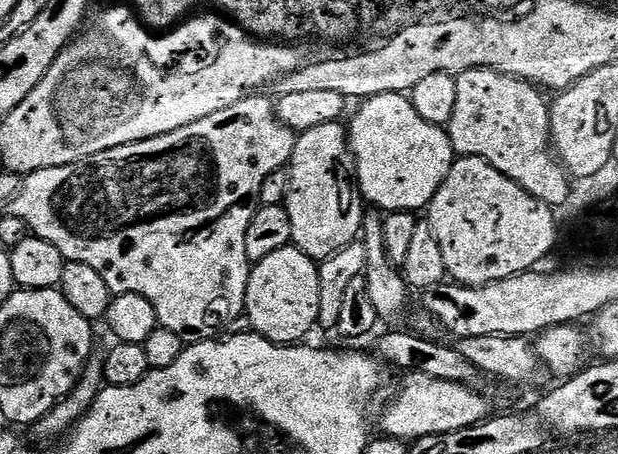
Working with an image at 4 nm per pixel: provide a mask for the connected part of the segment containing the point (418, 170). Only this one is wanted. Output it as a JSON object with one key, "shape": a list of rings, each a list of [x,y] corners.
{"shape":[[[384,93],[364,98],[360,102],[353,122],[348,122],[349,148],[353,154],[355,181],[366,202],[378,205],[381,211],[421,211],[439,191],[443,179],[451,171],[455,154],[448,132],[442,126],[427,123],[415,111],[412,100],[403,93]]]}

